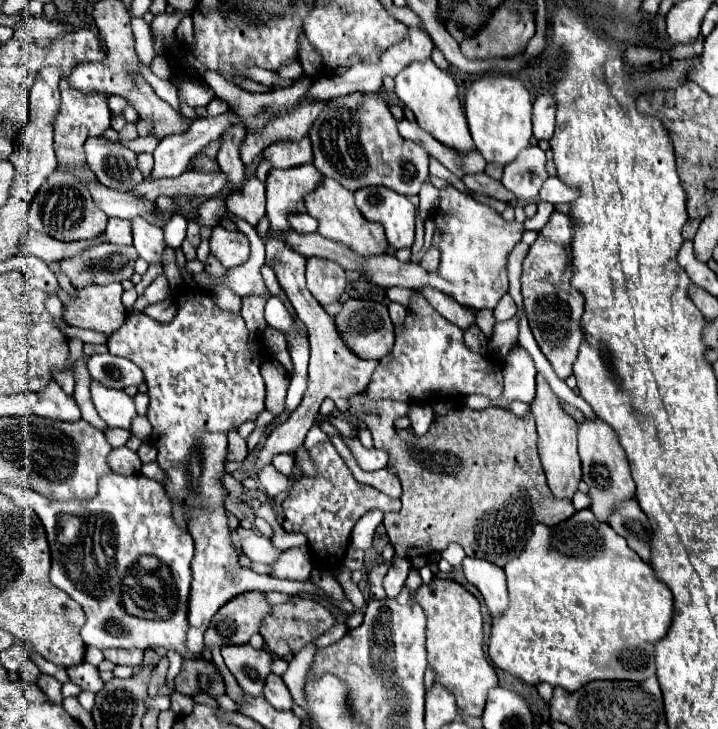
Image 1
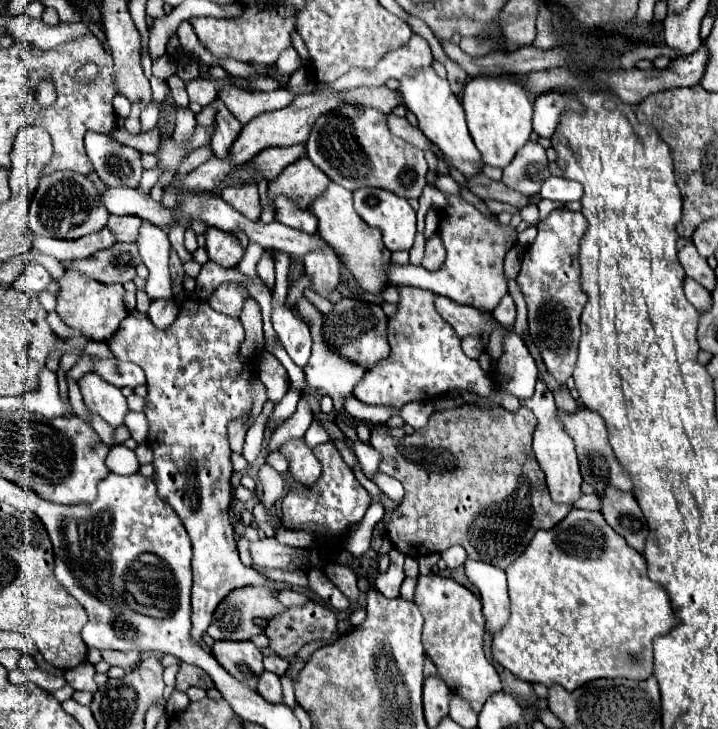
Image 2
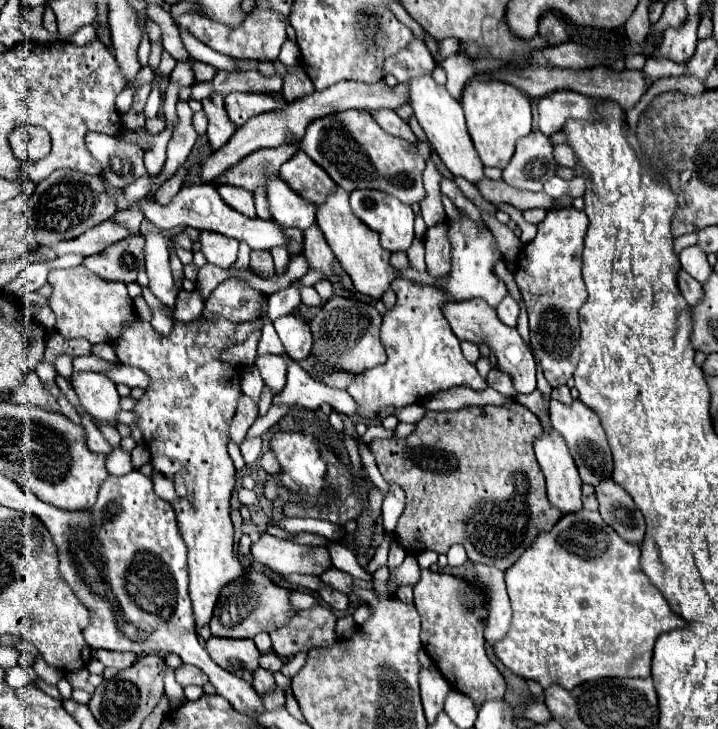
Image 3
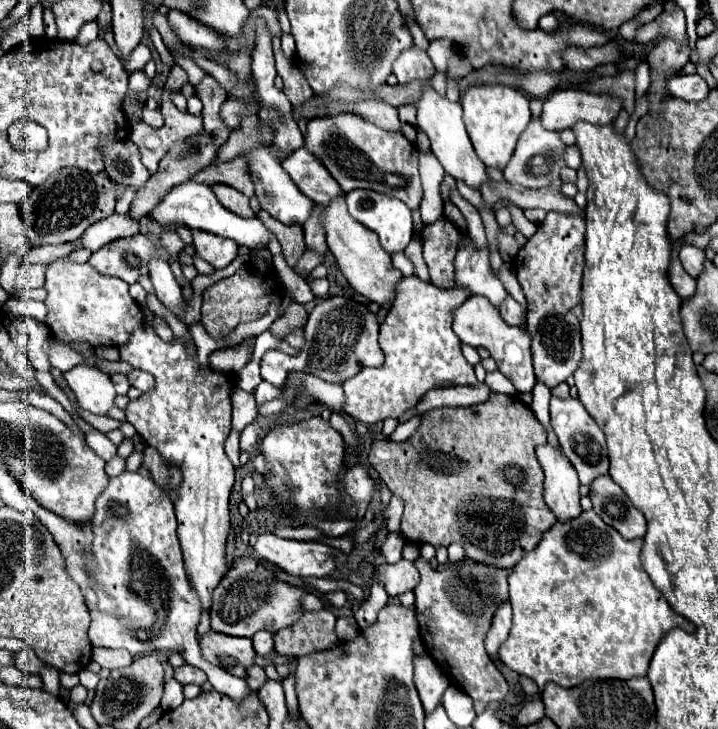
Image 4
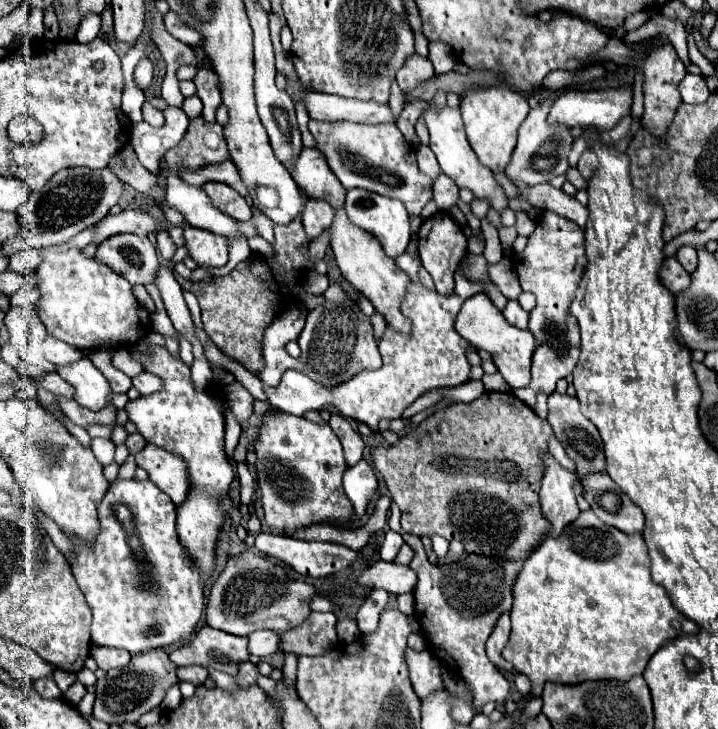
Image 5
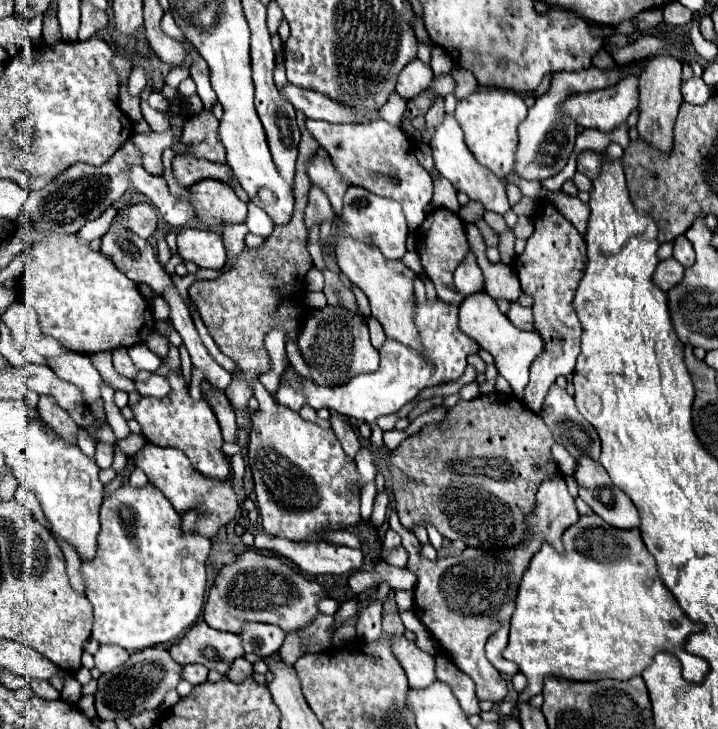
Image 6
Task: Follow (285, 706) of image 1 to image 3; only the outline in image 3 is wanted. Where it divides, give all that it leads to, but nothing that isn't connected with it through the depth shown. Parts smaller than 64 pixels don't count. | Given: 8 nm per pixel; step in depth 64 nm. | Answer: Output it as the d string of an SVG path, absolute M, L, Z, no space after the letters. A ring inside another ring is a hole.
M258 668L256 676L254 676L254 688L256 688L256 692L260 692L260 696L272 692L276 688L276 680L274 680L272 672L268 672L264 668Z

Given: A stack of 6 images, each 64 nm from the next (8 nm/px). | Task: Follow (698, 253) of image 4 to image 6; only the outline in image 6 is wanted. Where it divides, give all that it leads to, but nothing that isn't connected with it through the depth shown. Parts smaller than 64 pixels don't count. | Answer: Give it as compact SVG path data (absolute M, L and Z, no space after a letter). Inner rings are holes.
M678 236L676 242L674 242L674 258L684 268L690 268L694 264L694 248L692 248L692 244L684 236Z

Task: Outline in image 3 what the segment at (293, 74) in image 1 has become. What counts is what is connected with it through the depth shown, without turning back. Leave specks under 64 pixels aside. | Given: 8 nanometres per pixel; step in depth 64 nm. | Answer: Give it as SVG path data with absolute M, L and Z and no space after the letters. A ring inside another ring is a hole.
M286 40L284 46L282 46L282 52L280 52L280 58L278 60L286 68L298 66L300 64L300 50L298 50L298 46L292 40Z

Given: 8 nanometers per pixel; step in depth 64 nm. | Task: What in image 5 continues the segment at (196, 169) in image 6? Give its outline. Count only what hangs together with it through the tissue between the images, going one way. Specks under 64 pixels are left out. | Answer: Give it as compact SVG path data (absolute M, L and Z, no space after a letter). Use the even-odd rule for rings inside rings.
M232 158L220 162L220 164L208 164L196 172L188 172L188 176L180 176L184 178L186 184L196 184L196 186L204 186L206 182L224 182L228 186L232 186L238 194L248 196L248 188L240 178L240 172L236 168L236 164L232 162Z

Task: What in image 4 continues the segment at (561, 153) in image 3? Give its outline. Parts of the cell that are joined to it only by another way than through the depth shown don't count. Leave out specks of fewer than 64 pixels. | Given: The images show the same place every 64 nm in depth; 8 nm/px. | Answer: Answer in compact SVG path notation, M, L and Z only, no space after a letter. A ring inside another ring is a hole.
M568 146L564 150L564 162L570 168L580 168L580 150L576 146Z

